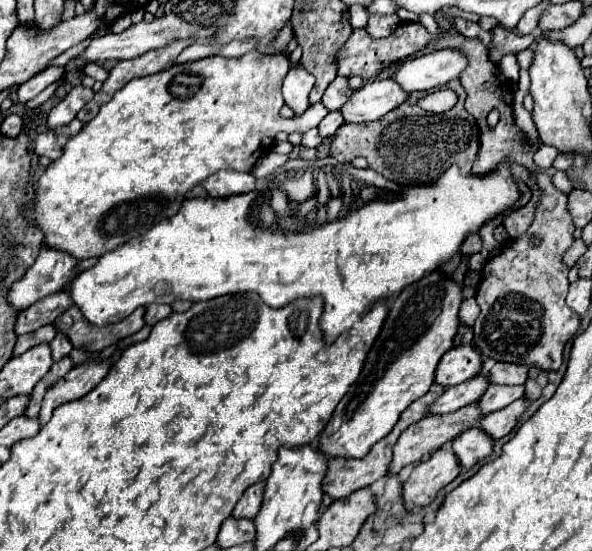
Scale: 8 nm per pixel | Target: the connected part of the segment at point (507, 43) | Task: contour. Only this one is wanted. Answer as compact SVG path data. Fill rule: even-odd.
M495 26L491 30L491 46L487 46L491 62L497 64L505 54L515 54L515 52L521 52L521 50L529 48L537 36L539 36L539 32L519 38L515 32L505 30L503 26Z

